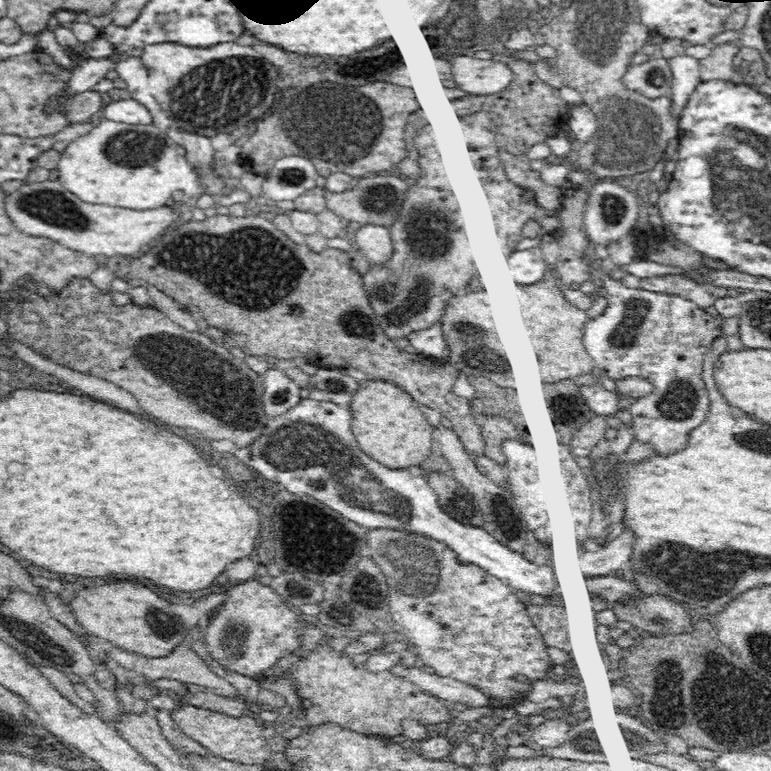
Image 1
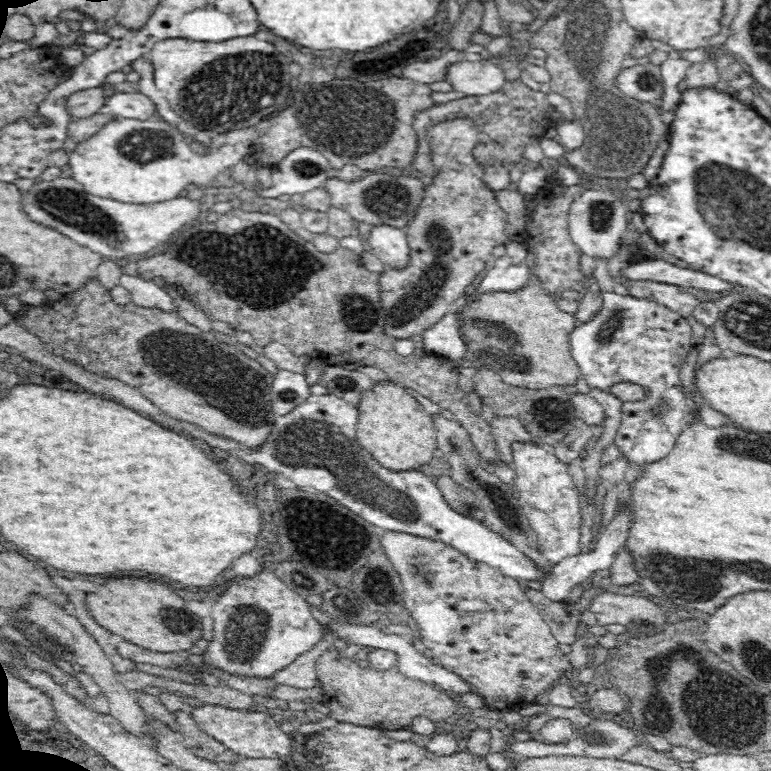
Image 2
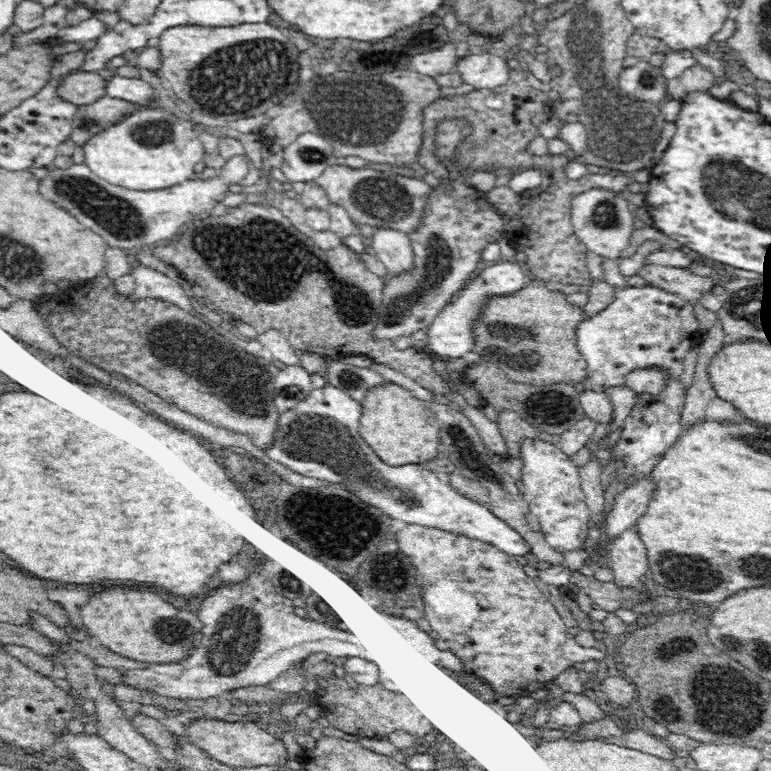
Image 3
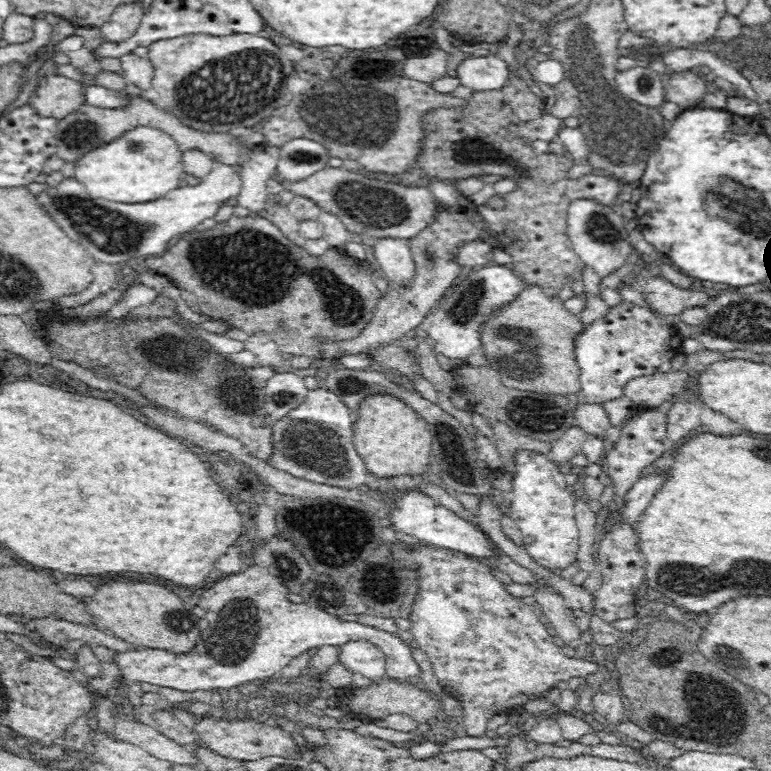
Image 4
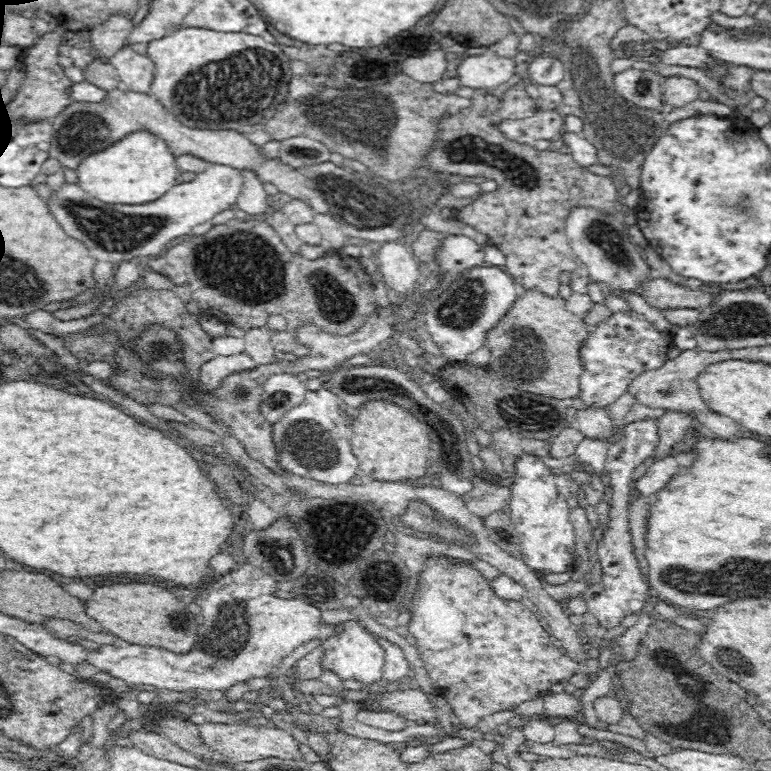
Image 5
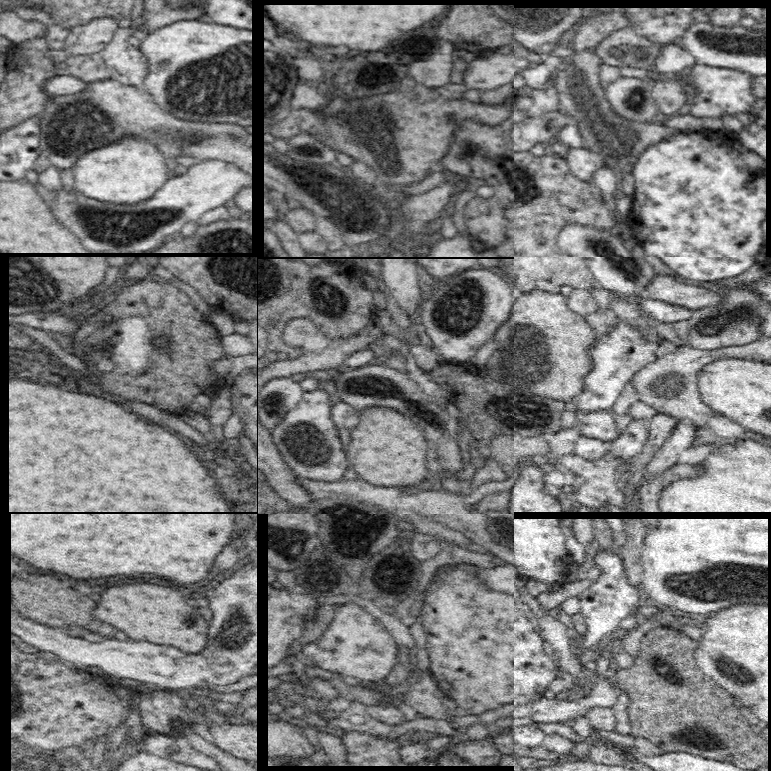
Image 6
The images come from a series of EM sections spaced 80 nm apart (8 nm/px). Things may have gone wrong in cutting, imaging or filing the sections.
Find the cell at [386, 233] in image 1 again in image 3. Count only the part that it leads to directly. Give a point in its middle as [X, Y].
[393, 249]

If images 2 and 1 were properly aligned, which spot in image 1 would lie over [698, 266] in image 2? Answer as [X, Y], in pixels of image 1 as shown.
[714, 261]

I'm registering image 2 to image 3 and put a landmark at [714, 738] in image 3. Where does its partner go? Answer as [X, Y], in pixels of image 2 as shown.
[706, 747]

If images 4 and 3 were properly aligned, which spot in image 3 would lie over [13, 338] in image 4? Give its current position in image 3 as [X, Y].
[23, 326]

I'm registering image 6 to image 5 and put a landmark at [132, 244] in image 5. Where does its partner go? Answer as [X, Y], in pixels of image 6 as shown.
[126, 240]

